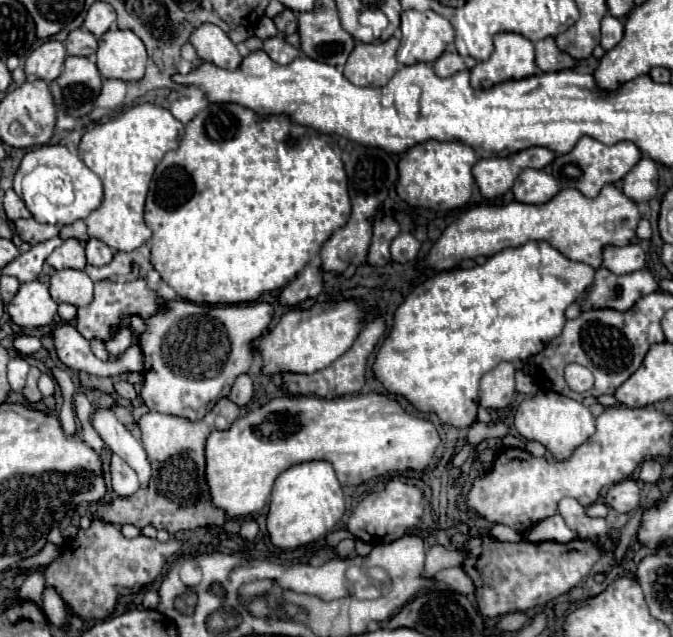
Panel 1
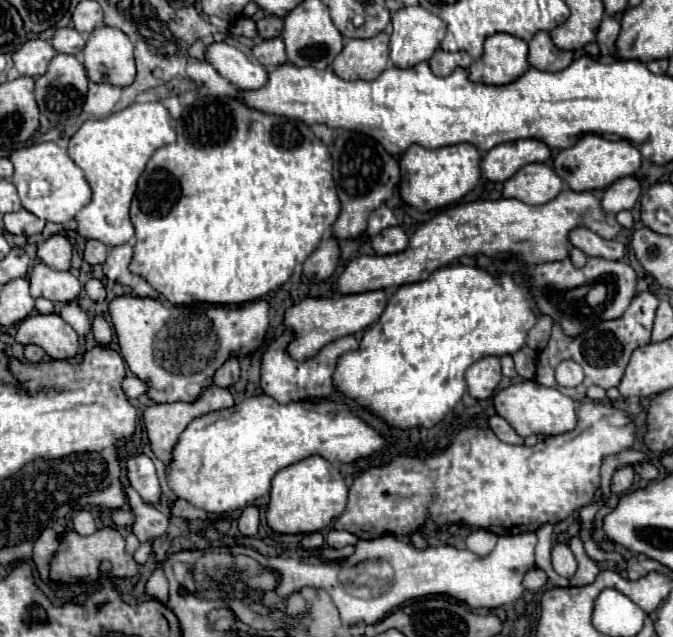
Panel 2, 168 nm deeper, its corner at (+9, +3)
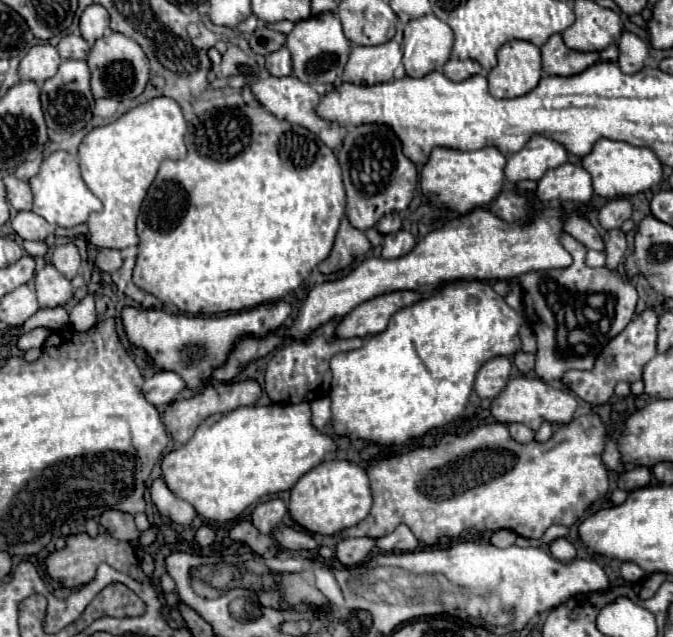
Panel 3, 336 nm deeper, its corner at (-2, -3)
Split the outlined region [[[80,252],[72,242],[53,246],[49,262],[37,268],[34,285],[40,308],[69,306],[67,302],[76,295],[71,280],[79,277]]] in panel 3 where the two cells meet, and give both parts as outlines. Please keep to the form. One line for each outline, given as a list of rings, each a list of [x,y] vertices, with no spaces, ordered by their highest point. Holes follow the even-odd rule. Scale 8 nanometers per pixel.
[[[72,242],[53,246],[49,252],[49,262],[55,266],[67,280],[73,280],[79,277],[80,273],[80,252]]]
[[[50,262],[37,268],[34,276],[34,285],[37,301],[40,308],[56,308],[69,306],[67,302],[76,295],[71,281],[67,280]]]

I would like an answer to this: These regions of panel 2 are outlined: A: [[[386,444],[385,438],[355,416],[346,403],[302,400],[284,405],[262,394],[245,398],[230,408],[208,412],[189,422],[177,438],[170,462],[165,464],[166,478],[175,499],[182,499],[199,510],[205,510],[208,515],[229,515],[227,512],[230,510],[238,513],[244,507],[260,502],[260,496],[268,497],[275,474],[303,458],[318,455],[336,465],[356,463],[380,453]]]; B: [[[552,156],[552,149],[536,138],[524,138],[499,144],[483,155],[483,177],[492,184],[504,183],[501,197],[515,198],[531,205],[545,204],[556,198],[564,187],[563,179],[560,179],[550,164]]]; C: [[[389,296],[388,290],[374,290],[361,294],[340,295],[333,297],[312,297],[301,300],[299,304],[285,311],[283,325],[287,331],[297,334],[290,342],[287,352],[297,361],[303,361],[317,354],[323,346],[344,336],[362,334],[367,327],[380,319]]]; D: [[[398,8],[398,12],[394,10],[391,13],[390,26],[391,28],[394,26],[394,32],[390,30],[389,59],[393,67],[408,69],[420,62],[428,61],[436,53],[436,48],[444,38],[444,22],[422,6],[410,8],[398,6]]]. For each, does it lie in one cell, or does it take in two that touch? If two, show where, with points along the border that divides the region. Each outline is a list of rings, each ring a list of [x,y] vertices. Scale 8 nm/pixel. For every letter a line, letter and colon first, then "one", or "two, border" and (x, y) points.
A: one
B: two, border (549, 162), (535, 161), (523, 165), (504, 183)
C: one
D: one

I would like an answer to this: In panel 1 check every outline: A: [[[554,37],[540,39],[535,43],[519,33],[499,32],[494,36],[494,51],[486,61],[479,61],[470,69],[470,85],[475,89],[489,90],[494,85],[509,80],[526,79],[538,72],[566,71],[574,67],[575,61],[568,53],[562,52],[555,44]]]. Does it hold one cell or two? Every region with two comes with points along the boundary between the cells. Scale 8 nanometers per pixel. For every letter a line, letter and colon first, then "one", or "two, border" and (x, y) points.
A: two, border (534, 43), (534, 63), (539, 70)

